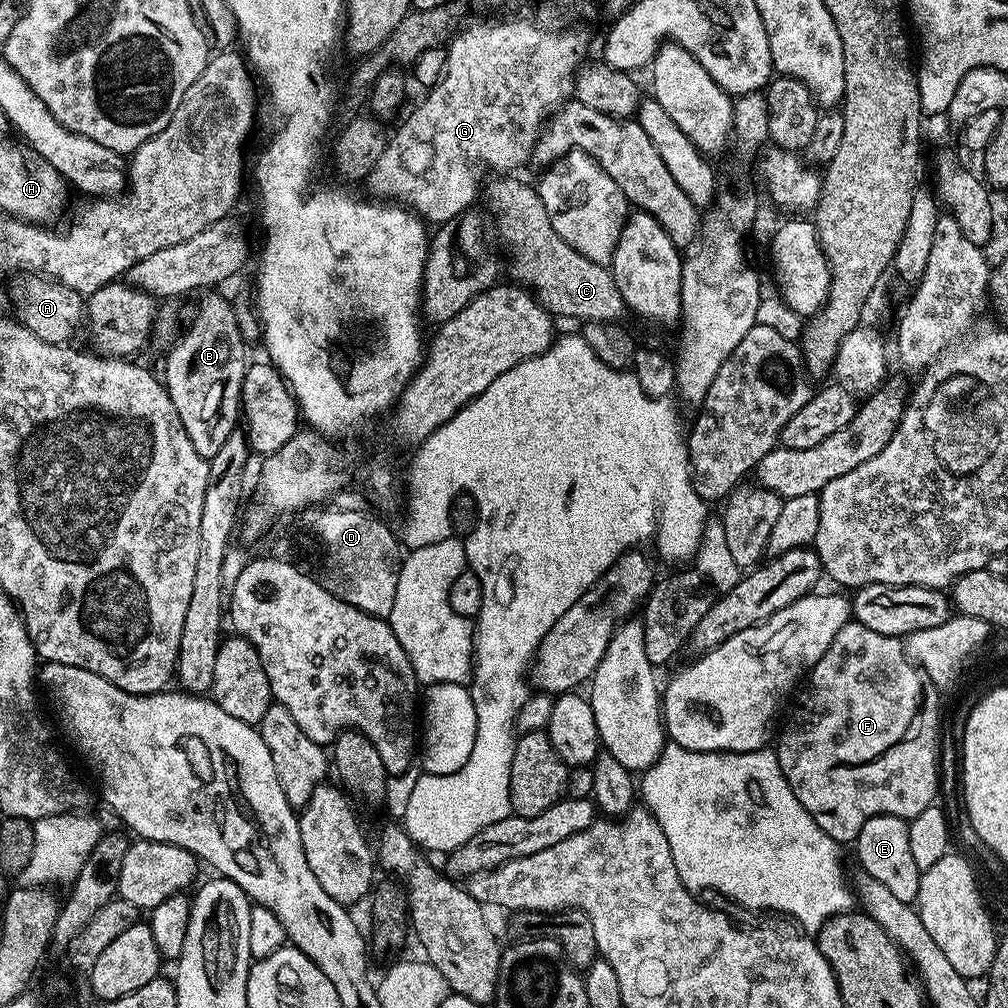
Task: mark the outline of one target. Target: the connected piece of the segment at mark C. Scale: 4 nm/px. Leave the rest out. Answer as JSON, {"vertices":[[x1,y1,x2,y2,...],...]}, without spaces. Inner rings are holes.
{"vertices":[[504,174,492,178,496,180,489,179,486,184,488,208,496,219,496,232,504,243,506,268,512,271,511,279,531,290,553,317,573,316,579,322,594,324,623,321,626,307,612,277,611,267,590,262,586,254,578,254,578,250,574,250,574,246,554,230,550,214,546,214,546,206,542,206,542,198,535,187,516,178,512,174]]}

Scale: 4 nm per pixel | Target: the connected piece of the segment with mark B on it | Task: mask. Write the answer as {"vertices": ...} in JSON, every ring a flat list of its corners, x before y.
{"vertices":[[208,290,201,295,204,297,192,312,192,325,185,332,183,329,169,347,173,348,164,360,162,371,170,402,174,402,174,410,178,410,178,418,182,418,182,426,186,434,190,434,190,442,194,442,194,450,205,458,218,454,222,442,237,431,242,416,241,392,246,369,246,341,236,321,233,301,216,292,219,291]]}

